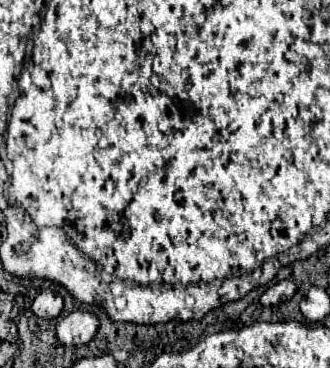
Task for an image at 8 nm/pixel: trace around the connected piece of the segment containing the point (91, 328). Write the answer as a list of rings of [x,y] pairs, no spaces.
[[[73,311],[57,325],[57,339],[63,345],[83,345],[89,343],[97,333],[99,321],[89,311]]]

